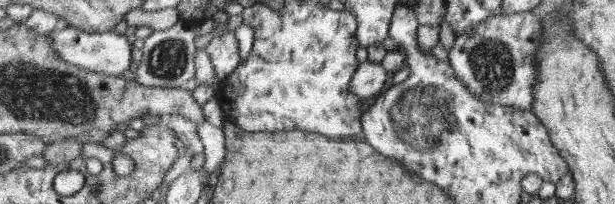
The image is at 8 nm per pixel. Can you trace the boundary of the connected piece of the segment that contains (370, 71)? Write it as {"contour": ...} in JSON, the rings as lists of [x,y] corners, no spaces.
{"contour":[[[364,62],[360,64],[353,76],[349,91],[357,95],[359,99],[378,97],[389,81],[389,73],[377,62]]]}

